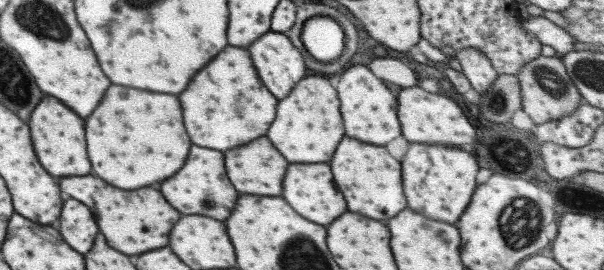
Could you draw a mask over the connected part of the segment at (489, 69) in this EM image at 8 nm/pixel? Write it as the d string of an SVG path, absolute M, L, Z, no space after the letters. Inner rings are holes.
M466 47L457 52L454 58L458 59L460 71L463 72L477 94L483 93L488 89L490 83L495 81L496 71L482 51L475 50L474 47Z

